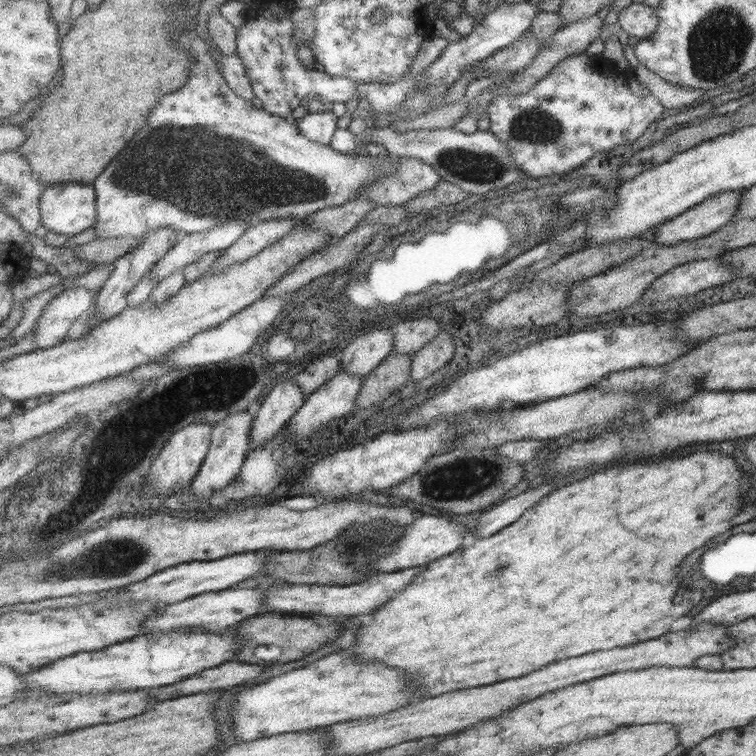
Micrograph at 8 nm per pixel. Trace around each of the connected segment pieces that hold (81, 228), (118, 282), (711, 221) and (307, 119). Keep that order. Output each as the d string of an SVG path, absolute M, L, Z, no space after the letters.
M66 182L66 184L54 184L47 187L46 193L42 196L42 223L46 230L64 234L72 237L73 235L86 232L89 228L94 228L98 224L98 190L90 183Z
M164 227L158 229L150 235L147 236L145 242L142 242L142 245L130 253L126 257L120 259L117 264L115 264L114 272L110 274L110 278L105 281L104 287L100 290L99 296L97 298L97 307L93 312L93 316L96 317L96 327L106 323L106 321L112 321L119 314L122 314L128 306L128 296L130 292L142 282L142 278L146 278L148 274L156 268L158 262L168 256L168 252L175 248L179 242L176 240L178 238L180 231L176 229L170 229L170 227Z
M734 190L715 195L677 218L658 225L653 242L668 246L696 241L720 231L732 222L740 208L742 192L744 190Z
M331 109L323 113L308 113L303 119L299 119L297 124L301 132L312 142L331 146L340 131L338 120L340 117L336 116Z

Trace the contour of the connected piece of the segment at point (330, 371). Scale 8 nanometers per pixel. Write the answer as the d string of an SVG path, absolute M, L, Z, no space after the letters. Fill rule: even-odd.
M328 356L328 360L318 360L314 362L306 372L298 374L295 382L297 382L307 394L308 398L314 394L321 386L330 382L343 369L341 358L336 356Z

